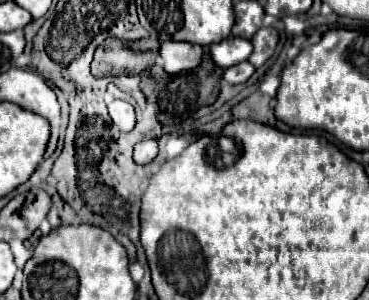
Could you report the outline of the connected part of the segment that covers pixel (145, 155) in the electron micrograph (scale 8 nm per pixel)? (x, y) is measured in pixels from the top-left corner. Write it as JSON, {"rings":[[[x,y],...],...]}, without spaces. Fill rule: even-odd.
{"rings":[[[142,140],[134,146],[134,162],[136,164],[148,164],[156,158],[158,144],[154,140]]]}

